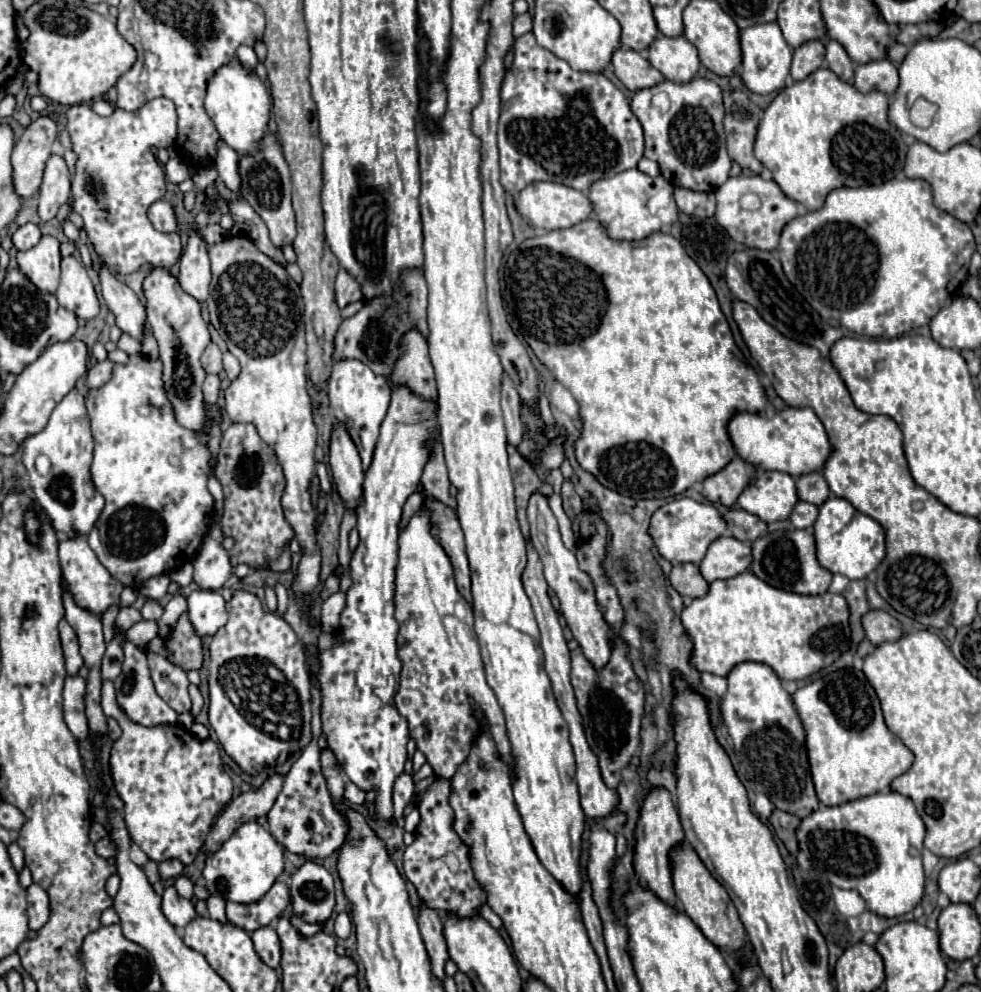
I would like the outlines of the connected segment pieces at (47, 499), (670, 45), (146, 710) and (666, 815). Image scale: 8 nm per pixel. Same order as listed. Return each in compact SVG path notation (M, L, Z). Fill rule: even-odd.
M72 388L70 394L54 408L46 428L22 442L22 462L30 478L30 492L38 506L46 512L56 532L64 532L68 536L88 534L104 508L104 498L90 478L92 446L94 442L84 396L76 388ZM40 454L46 454L50 460L50 470L44 476L38 474L34 466Z
M658 36L648 48L648 60L670 82L690 82L700 68L698 50L684 36Z
M131 642L124 644L124 674L120 674L114 680L114 688L116 688L116 698L120 708L128 714L130 720L144 724L144 726L156 726L156 724L176 724L176 712L156 694L152 678L150 678L150 670L148 670L147 655L141 652Z
M664 786L650 790L644 796L638 826L636 826L636 876L642 882L642 886L654 890L664 902L670 904L676 904L678 900L672 888L672 868L670 868L668 852L672 846L680 844L682 840L684 840L684 832L682 832L678 810L672 802L672 794Z

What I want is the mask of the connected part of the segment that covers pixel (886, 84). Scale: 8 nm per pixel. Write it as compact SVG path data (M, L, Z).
M888 58L856 66L854 86L860 92L880 90L888 96L894 96L896 88L898 88L898 82L900 82L898 80L898 68Z

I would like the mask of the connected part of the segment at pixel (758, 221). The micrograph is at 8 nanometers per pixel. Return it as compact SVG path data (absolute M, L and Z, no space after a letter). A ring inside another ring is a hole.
M734 176L728 178L716 192L716 222L740 244L754 246L758 250L776 250L780 232L796 216L796 202L788 198L780 186L772 180L764 180L760 176ZM754 194L760 200L760 206L756 210L746 210L742 206L742 196Z

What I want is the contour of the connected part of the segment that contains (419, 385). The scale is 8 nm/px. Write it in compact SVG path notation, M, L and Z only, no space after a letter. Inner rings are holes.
M412 330L404 336L402 346L406 348L406 354L394 364L390 382L398 386L406 384L422 398L436 400L436 378L428 356L426 338L420 332Z

